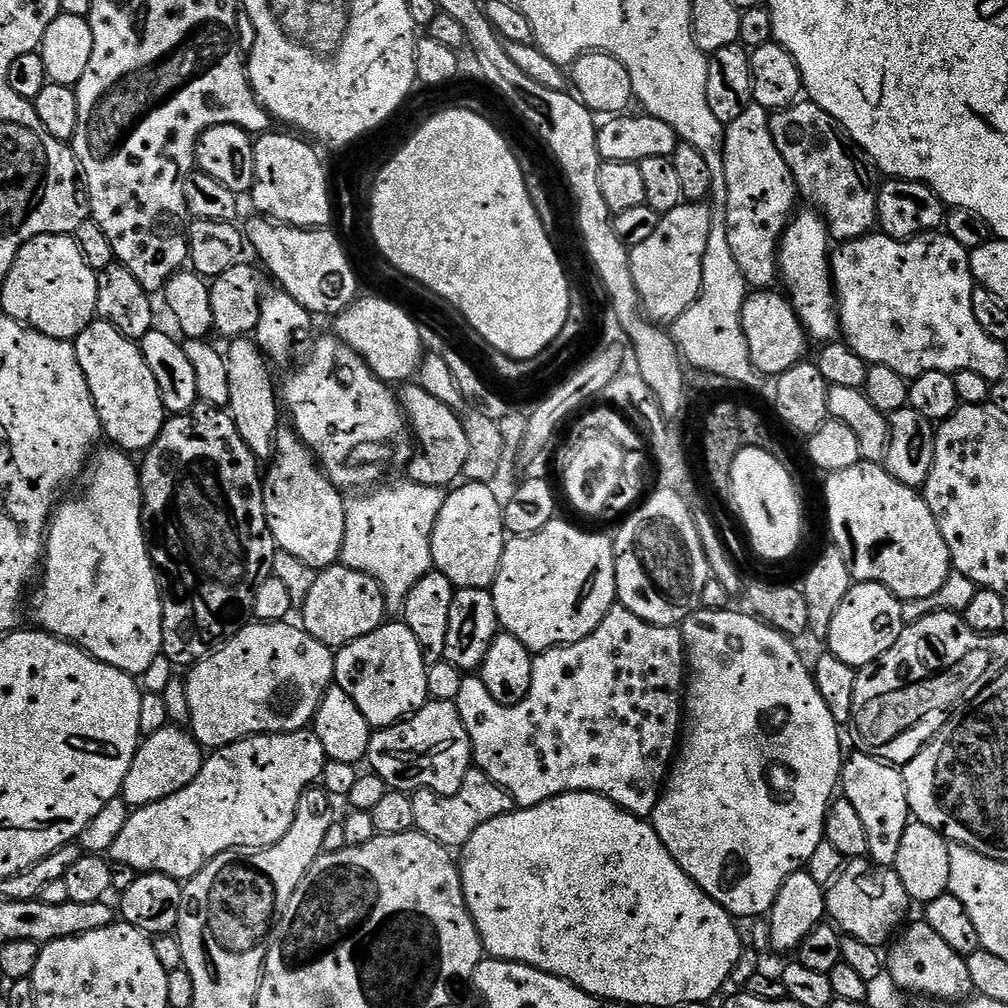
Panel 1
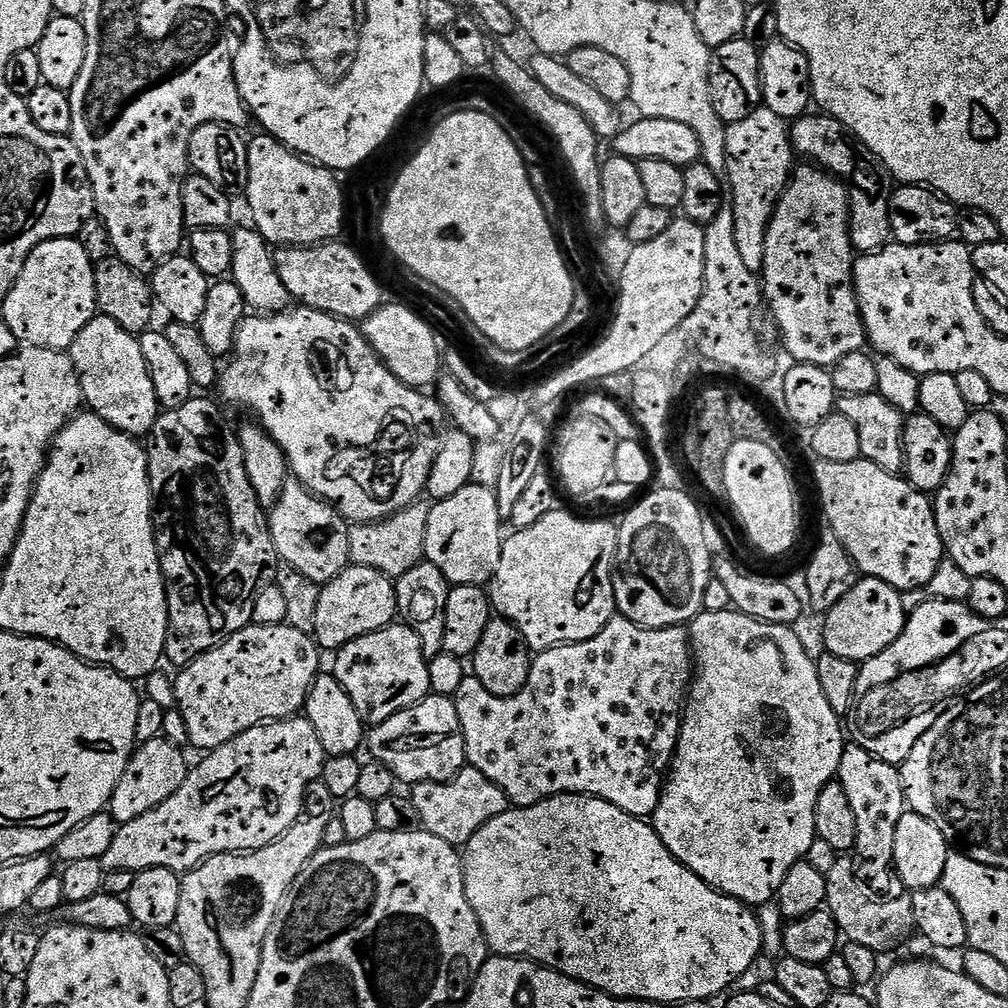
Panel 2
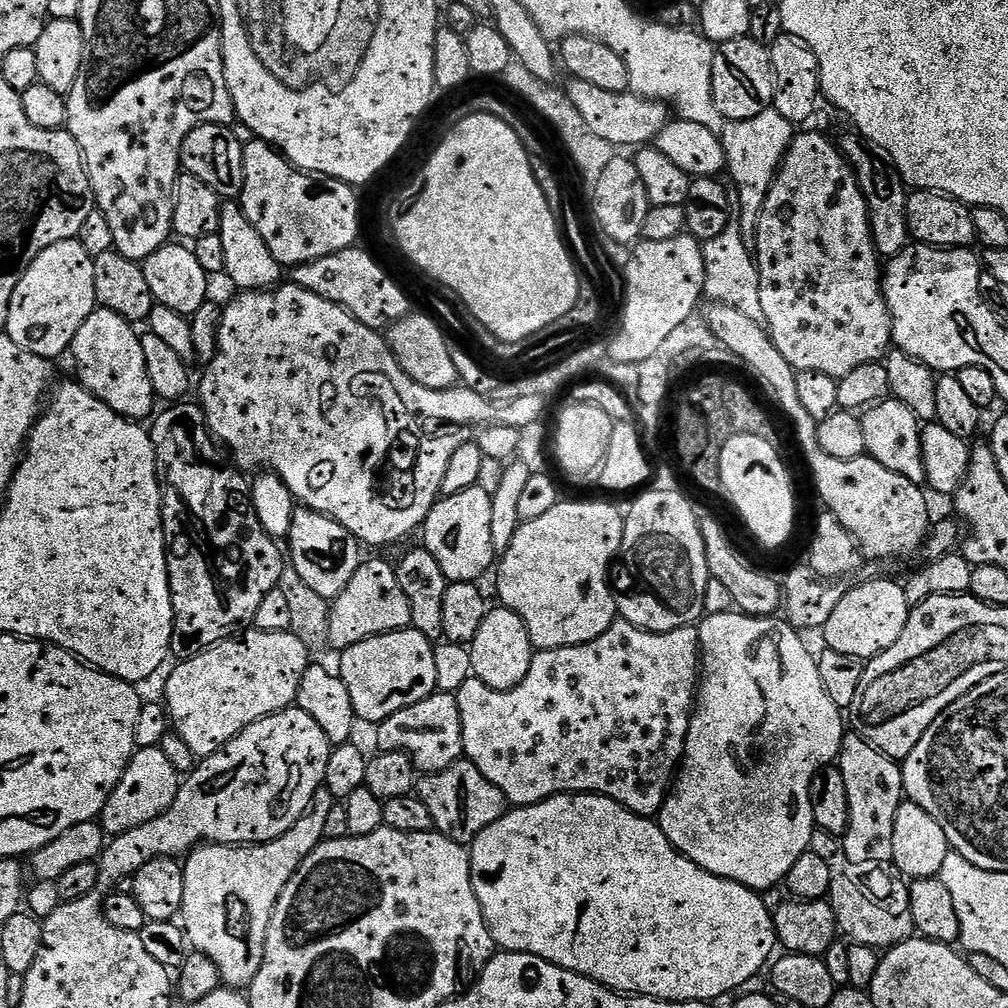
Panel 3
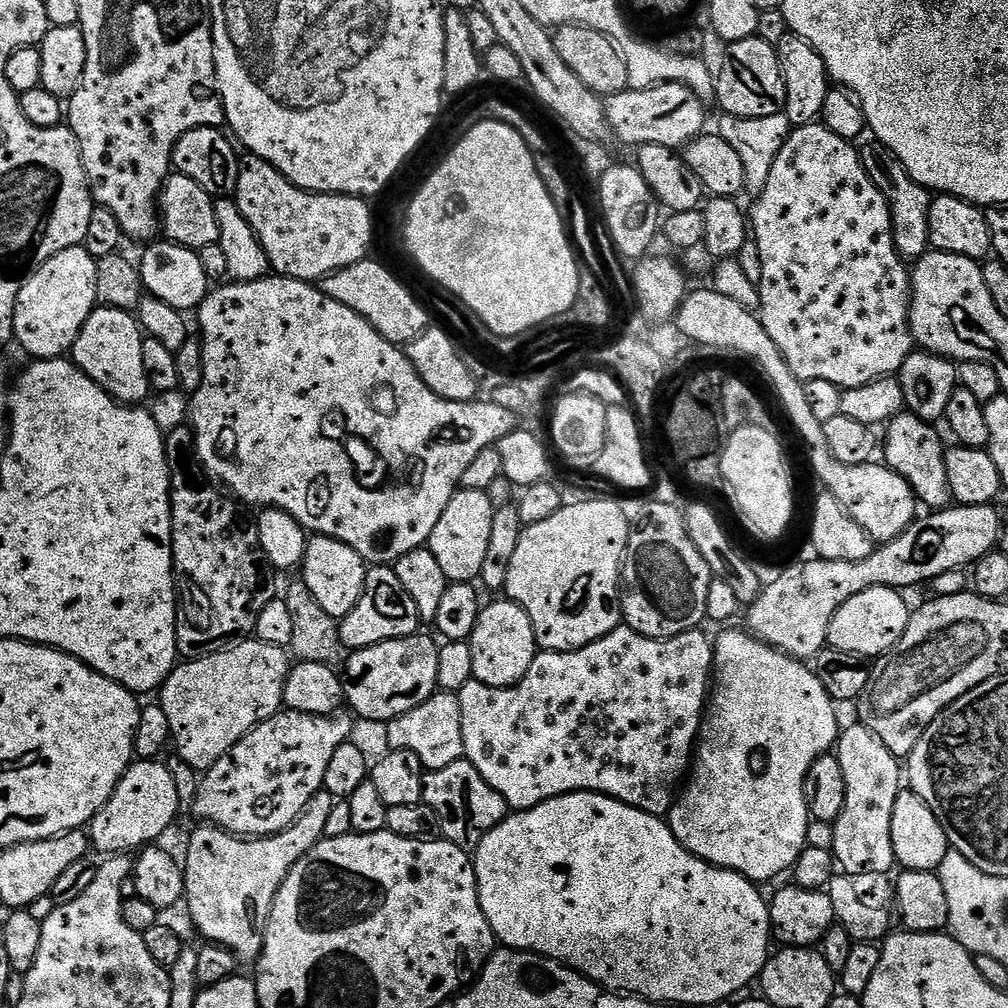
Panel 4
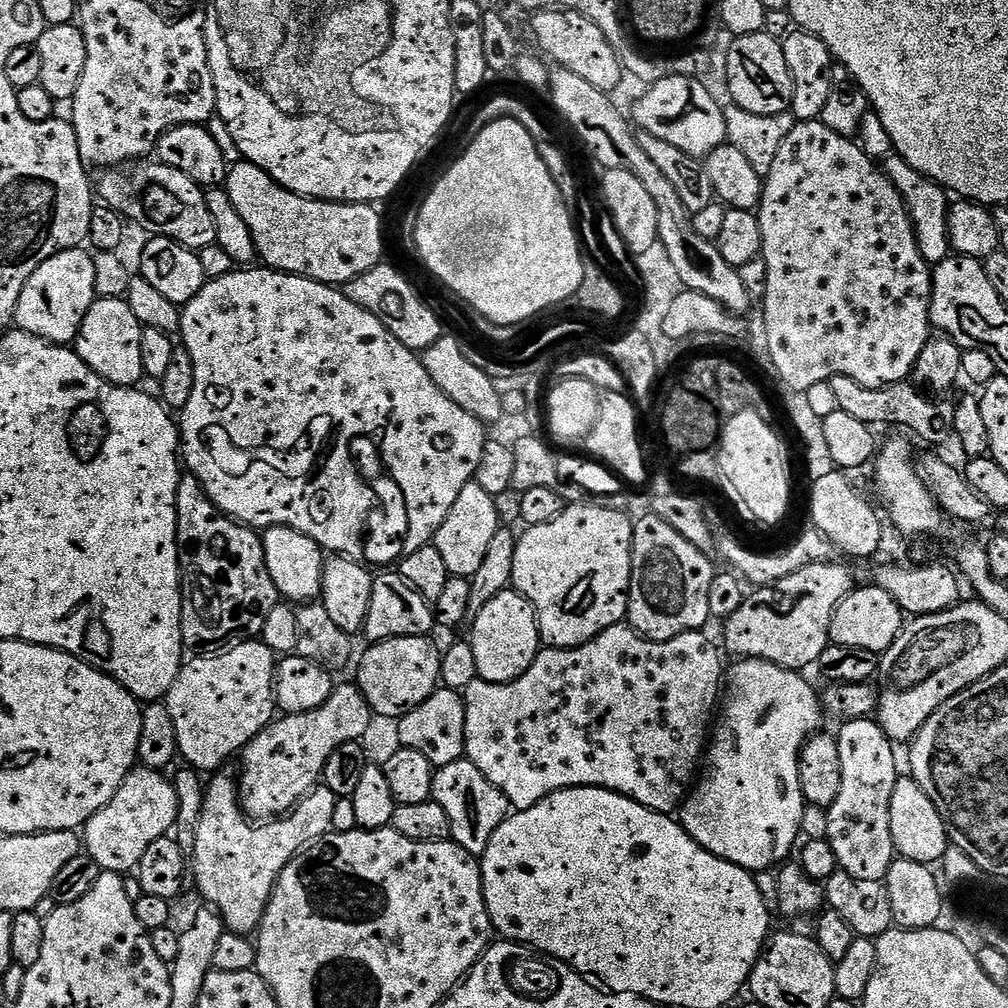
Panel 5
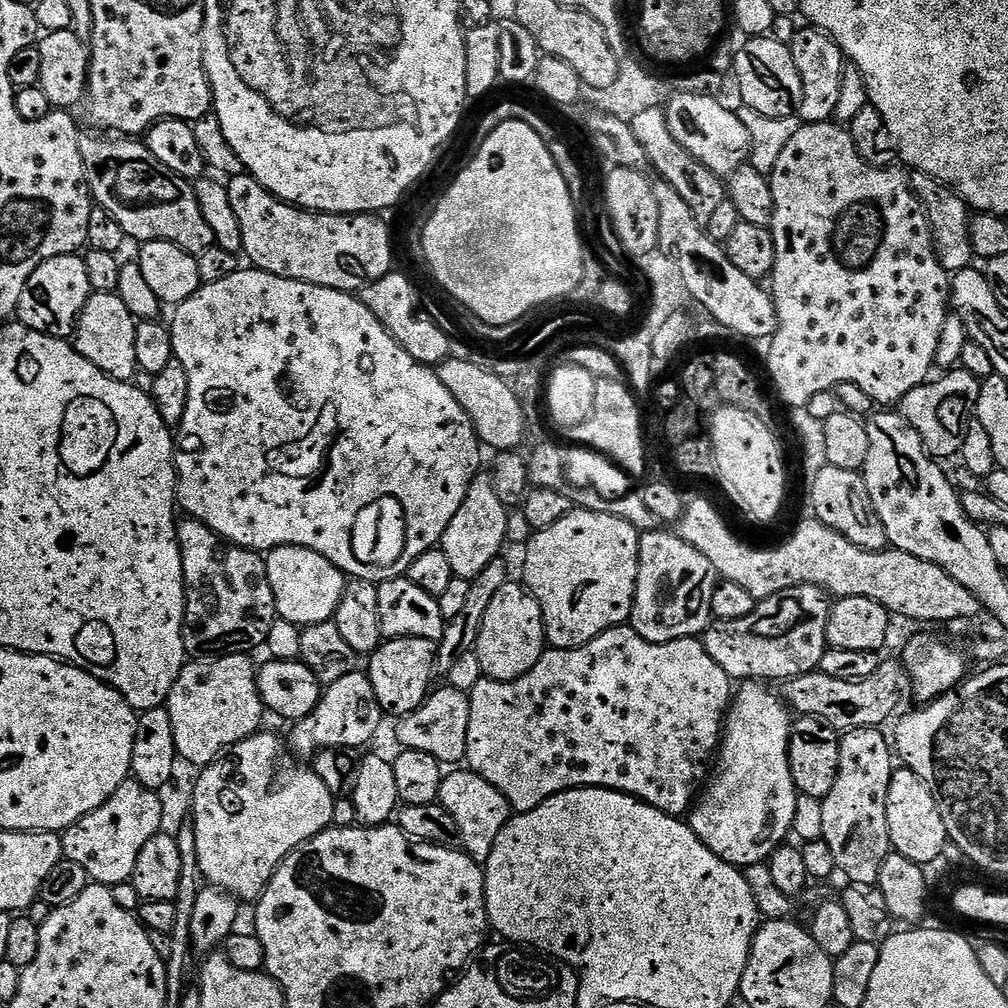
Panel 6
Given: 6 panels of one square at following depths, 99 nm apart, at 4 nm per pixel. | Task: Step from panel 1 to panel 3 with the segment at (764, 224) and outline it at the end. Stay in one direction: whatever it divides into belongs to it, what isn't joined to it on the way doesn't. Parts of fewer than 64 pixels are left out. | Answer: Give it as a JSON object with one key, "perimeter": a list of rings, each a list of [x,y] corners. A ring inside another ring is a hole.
{"perimeter":[[[775,107],[767,108],[754,118],[730,120],[725,123],[722,133],[724,153],[728,159],[727,175],[732,175],[731,187],[734,189],[734,200],[740,203],[740,237],[749,246],[756,243],[756,223],[760,220],[766,206],[766,198],[776,180],[776,171],[780,168],[789,146],[792,144],[794,126],[776,112]]]}

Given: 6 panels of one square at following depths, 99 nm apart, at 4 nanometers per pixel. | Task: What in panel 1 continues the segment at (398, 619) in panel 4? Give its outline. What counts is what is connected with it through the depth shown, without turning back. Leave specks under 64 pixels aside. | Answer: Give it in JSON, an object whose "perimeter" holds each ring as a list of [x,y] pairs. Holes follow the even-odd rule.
{"perimeter":[[[337,562],[319,573],[302,603],[302,627],[326,647],[339,650],[344,645],[378,630],[385,623],[386,605],[380,583],[370,574],[348,568]]]}

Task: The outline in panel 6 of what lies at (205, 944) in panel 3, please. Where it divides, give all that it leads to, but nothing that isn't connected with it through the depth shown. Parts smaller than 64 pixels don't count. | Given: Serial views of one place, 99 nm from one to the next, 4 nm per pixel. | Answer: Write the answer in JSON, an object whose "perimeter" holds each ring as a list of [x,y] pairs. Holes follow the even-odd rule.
{"perimeter":[[[261,730],[227,749],[212,764],[201,767],[200,777],[194,780],[196,789],[190,823],[197,835],[199,875],[211,887],[230,892],[241,902],[259,901],[284,859],[295,848],[301,848],[318,833],[333,827],[334,802],[337,797],[326,790],[322,778],[318,778],[311,767],[284,768],[280,761],[280,751],[283,748],[286,748],[285,741],[283,744],[274,733]]]}

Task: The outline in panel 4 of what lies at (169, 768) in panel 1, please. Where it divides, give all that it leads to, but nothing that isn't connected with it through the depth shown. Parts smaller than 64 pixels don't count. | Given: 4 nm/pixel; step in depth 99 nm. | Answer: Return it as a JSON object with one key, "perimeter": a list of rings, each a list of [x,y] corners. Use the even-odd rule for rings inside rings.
{"perimeter":[[[137,759],[118,782],[103,810],[90,822],[90,844],[105,857],[132,854],[155,845],[156,840],[181,815],[177,786],[167,763],[159,759]]]}

